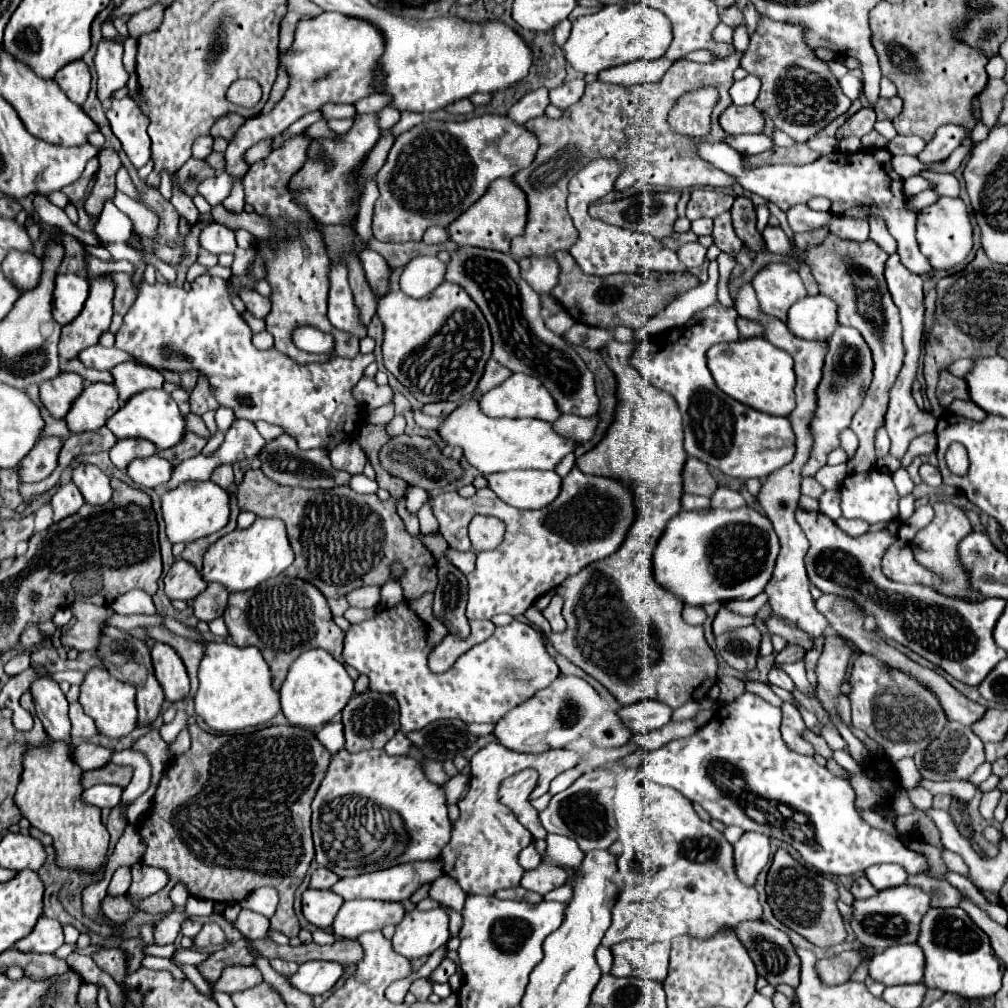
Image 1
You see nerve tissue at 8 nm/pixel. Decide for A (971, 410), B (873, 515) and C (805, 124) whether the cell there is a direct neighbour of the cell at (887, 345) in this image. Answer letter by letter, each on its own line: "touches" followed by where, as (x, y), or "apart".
A: apart
B: touches (865, 472)
C: apart

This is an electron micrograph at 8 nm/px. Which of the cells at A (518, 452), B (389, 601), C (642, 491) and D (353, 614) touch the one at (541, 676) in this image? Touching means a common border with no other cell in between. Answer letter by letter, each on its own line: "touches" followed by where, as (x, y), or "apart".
A: apart
B: touches (392, 607)
C: touches (537, 628)
D: touches (366, 619)

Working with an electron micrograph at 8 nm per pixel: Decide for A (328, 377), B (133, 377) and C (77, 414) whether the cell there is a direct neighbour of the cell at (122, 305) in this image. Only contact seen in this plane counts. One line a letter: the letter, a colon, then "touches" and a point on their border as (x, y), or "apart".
A: touches (131, 304)
B: apart
C: apart

